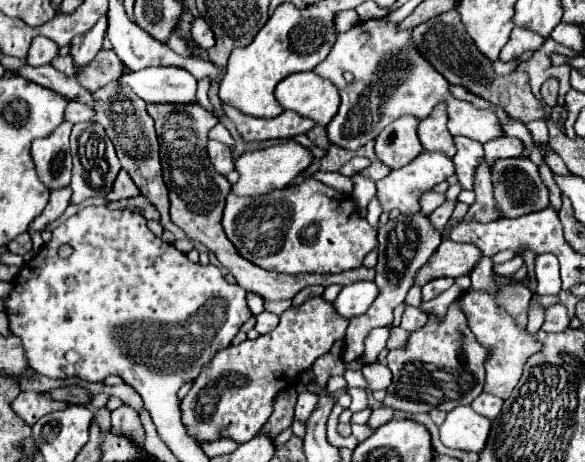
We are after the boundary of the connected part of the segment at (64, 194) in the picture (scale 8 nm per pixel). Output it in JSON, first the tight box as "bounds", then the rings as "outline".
{"bounds":[30,188,70,230],"outline":[[[70,188],[50,190],[48,206],[38,214],[38,218],[34,218],[30,230],[44,230],[50,222],[54,222],[56,218],[60,218],[64,214],[68,204],[70,204]]]}

